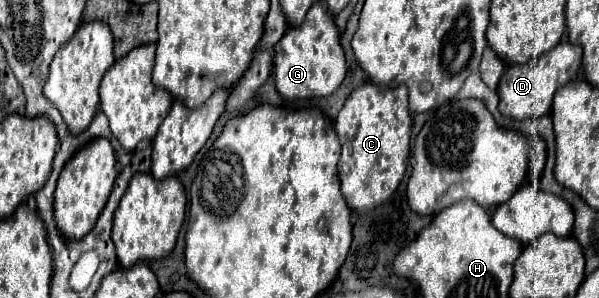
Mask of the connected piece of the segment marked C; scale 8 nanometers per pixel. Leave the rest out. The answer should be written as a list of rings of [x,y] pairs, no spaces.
[[[373,82],[355,88],[335,118],[335,132],[343,146],[339,178],[349,208],[367,212],[383,204],[397,190],[407,168],[411,148],[411,114],[407,108],[407,90],[401,86],[383,88]]]

